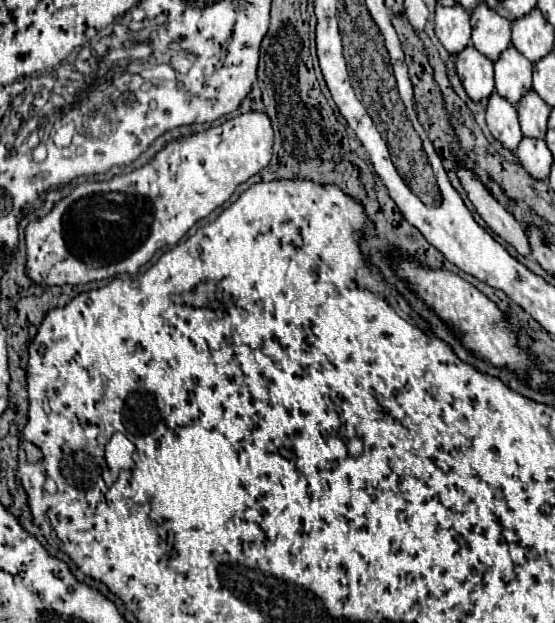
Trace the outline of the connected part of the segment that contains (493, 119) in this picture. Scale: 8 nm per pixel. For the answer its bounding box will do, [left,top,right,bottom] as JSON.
[486,93,524,151]

